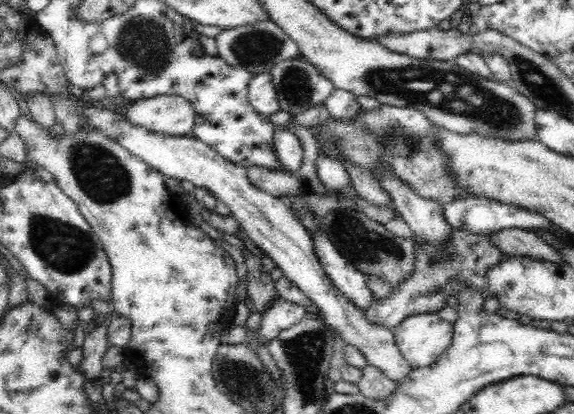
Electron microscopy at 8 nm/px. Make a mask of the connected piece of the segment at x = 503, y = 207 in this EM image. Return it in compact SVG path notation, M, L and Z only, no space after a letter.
M467 196L460 201L444 202L443 215L450 228L454 230L467 230L472 234L483 234L488 236L496 231L505 228L519 228L525 231L532 231L535 228L551 230L549 221L535 212L529 212L523 208L517 208L502 202L488 200L486 197Z

